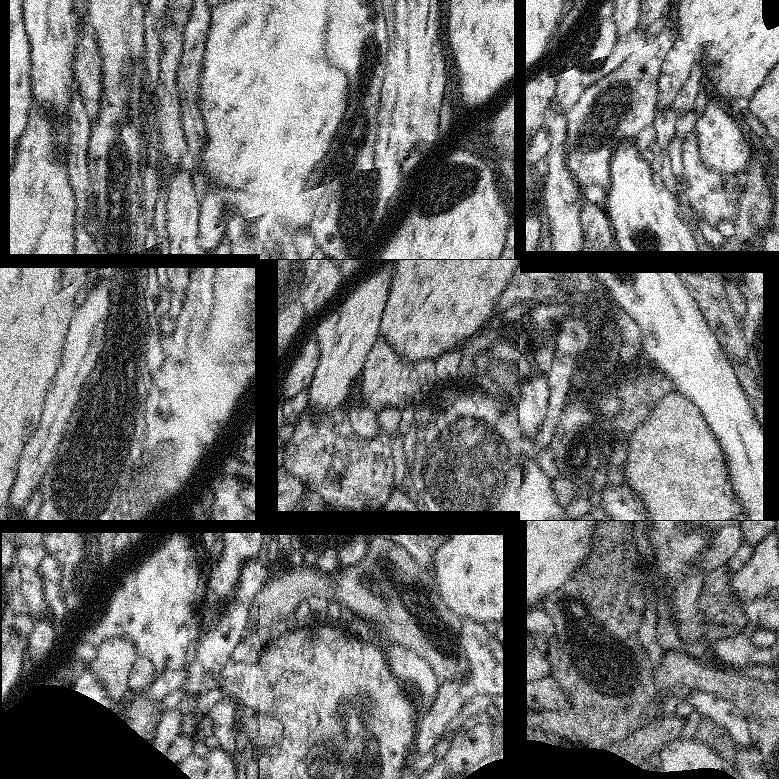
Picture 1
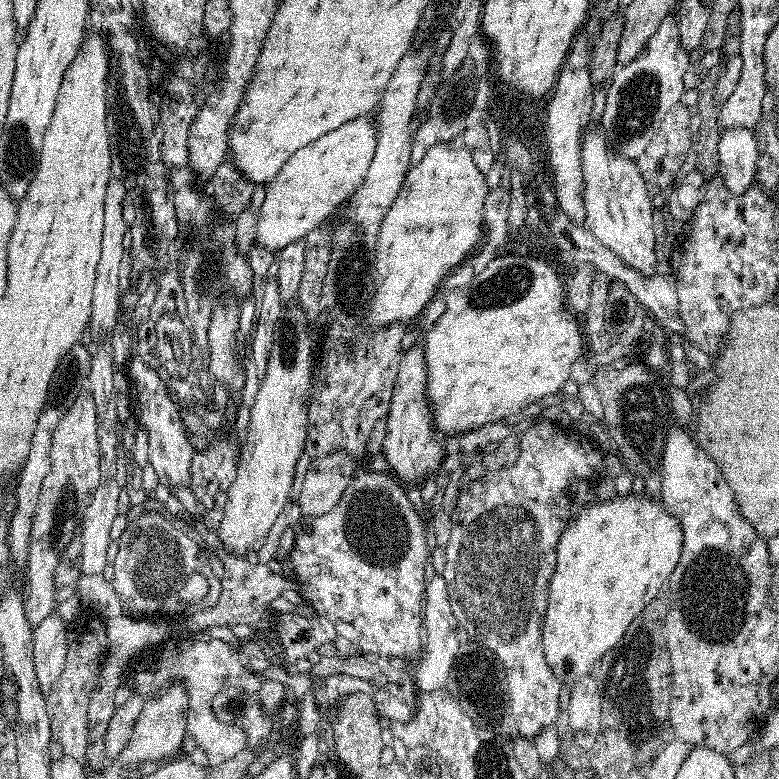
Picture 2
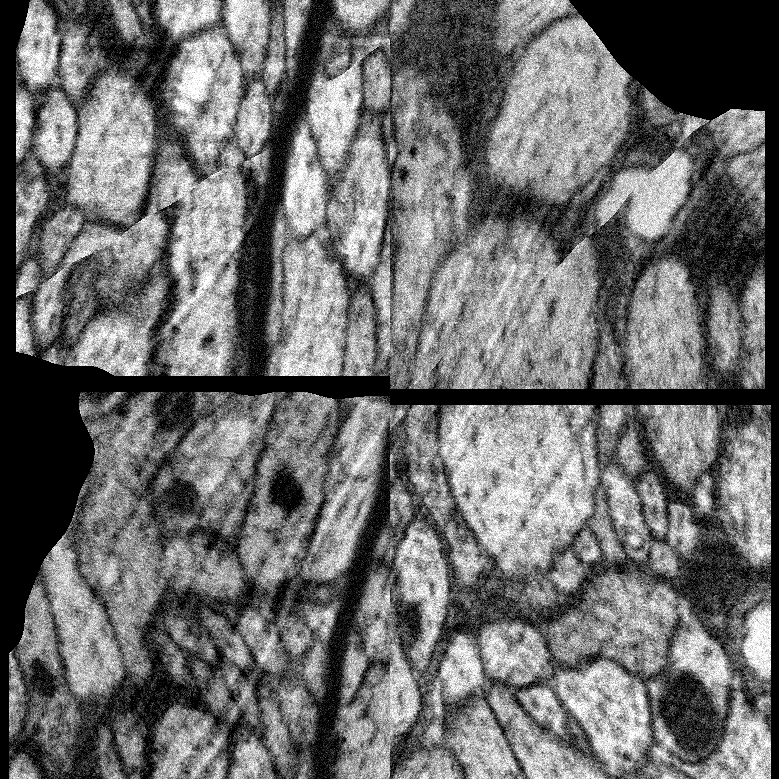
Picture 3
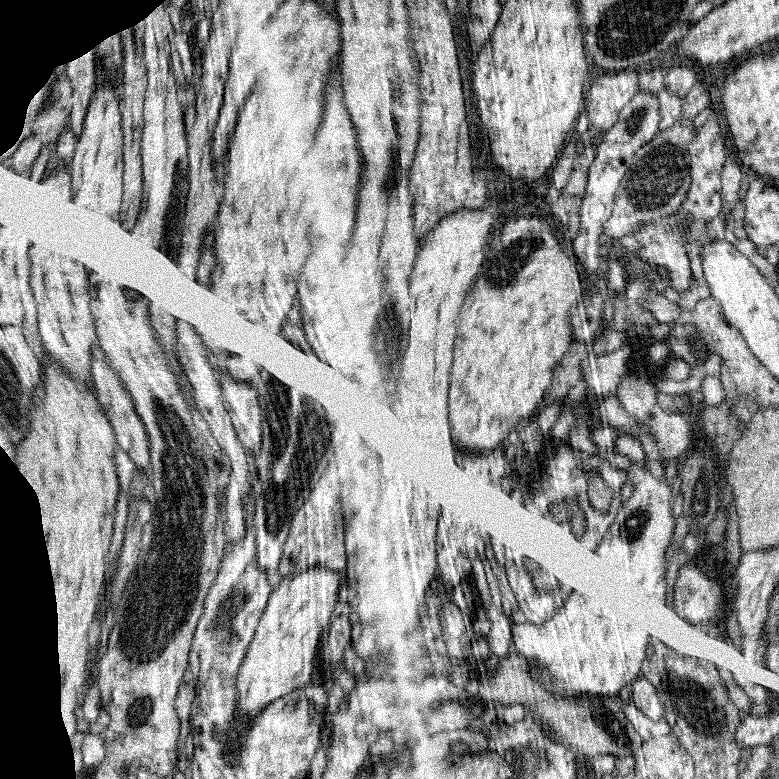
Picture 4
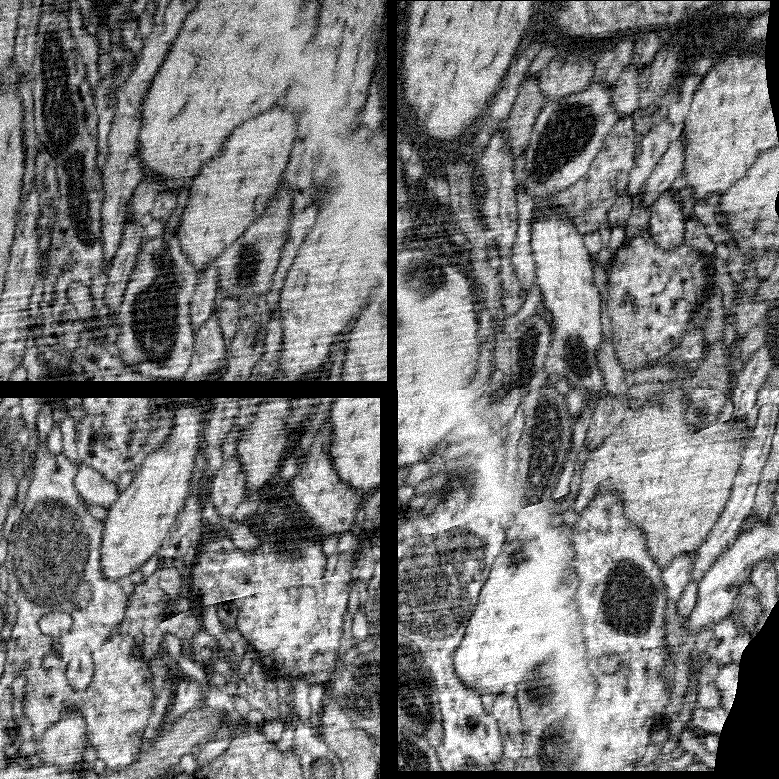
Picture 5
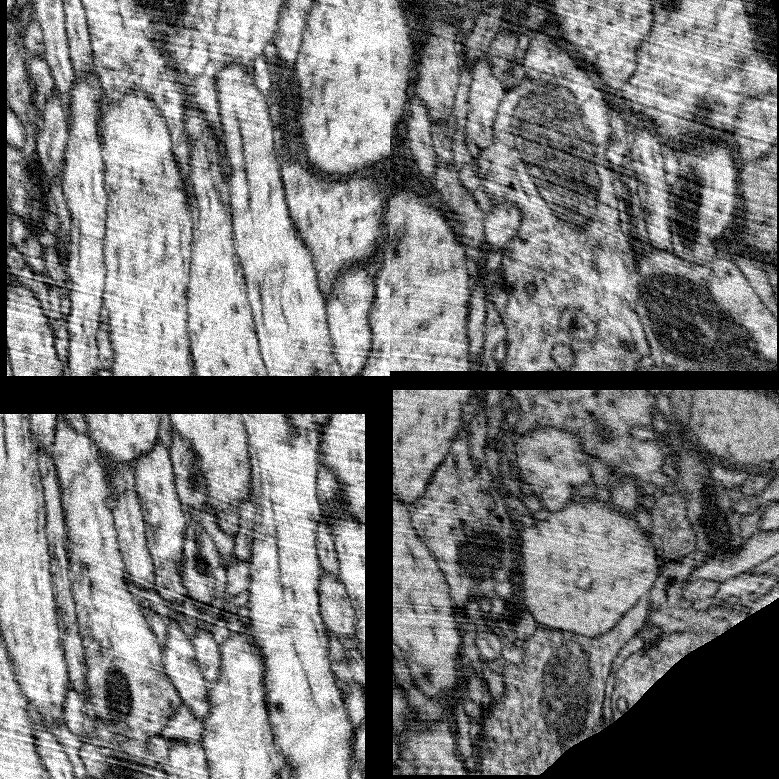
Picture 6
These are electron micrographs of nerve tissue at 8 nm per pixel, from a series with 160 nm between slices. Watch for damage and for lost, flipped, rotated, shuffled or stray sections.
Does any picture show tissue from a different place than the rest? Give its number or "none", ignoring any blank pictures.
3

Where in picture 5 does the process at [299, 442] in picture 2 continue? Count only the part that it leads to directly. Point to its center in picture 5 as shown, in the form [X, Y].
[137, 523]

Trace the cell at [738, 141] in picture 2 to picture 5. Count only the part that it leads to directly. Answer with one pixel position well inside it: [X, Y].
[667, 224]

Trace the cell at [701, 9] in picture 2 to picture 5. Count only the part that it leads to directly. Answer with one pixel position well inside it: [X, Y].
[625, 99]

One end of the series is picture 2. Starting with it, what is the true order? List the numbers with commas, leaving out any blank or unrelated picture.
2, 5, 1, 4, 6

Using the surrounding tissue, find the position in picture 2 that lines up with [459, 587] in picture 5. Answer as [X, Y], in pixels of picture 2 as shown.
[521, 581]

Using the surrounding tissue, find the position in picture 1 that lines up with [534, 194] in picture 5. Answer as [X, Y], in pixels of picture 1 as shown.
[586, 75]

